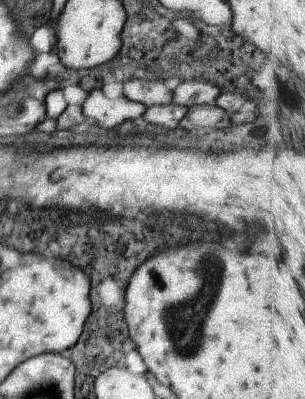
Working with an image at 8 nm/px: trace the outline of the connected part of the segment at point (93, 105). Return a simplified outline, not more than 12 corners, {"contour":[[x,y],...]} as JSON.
{"contour":[[89,91],[85,117],[100,127],[118,127],[142,117],[146,105],[128,97]]}

